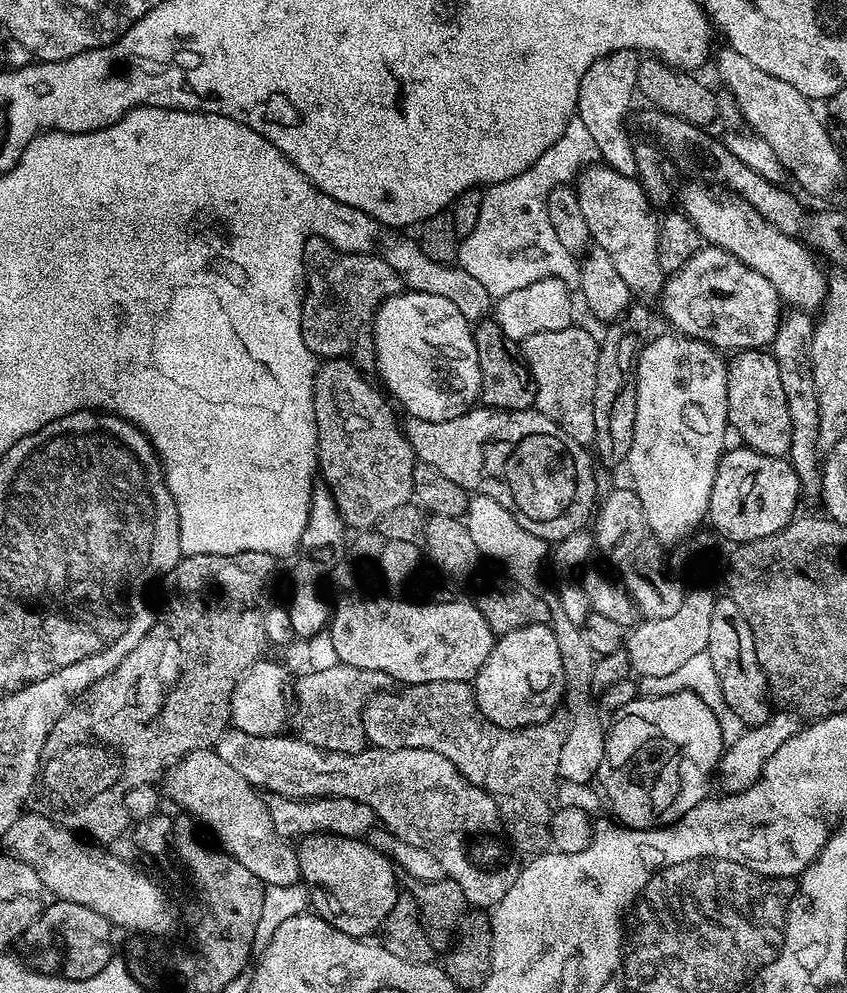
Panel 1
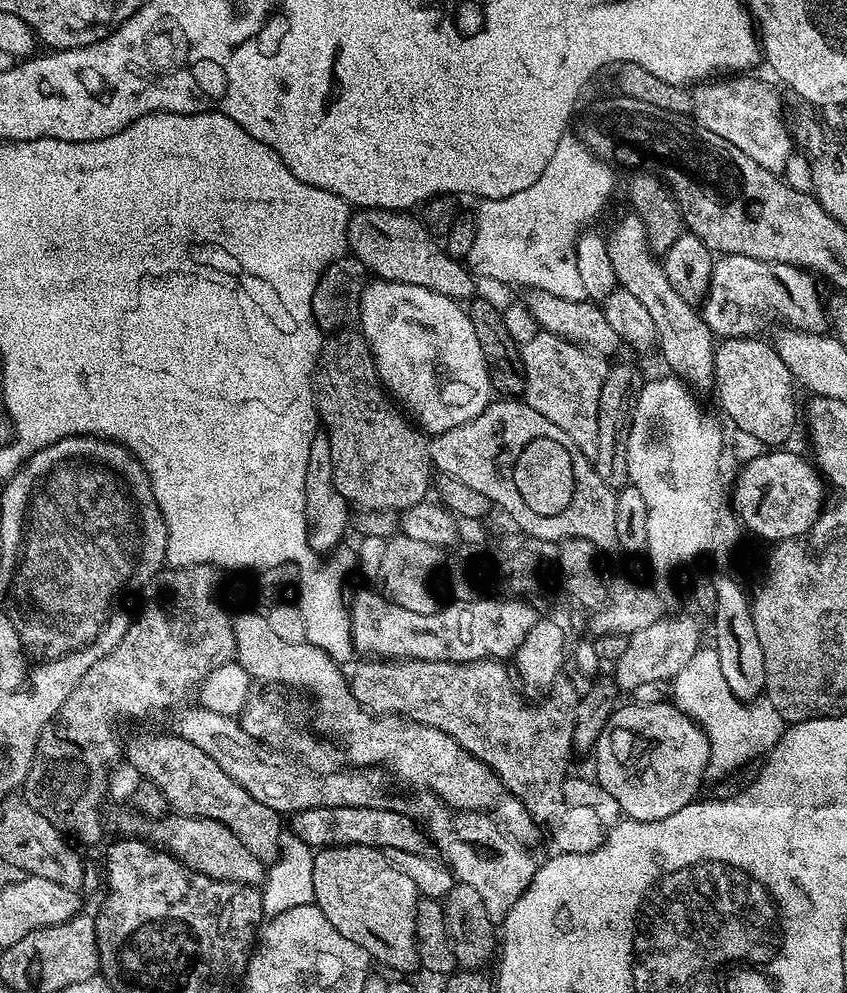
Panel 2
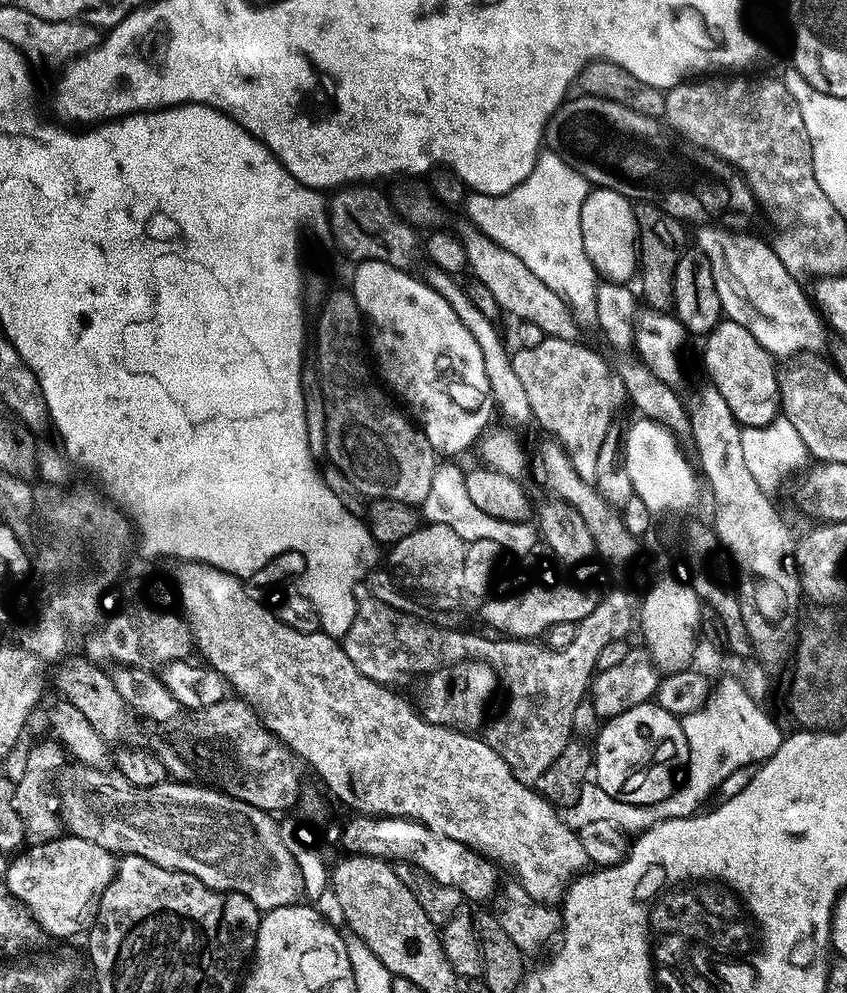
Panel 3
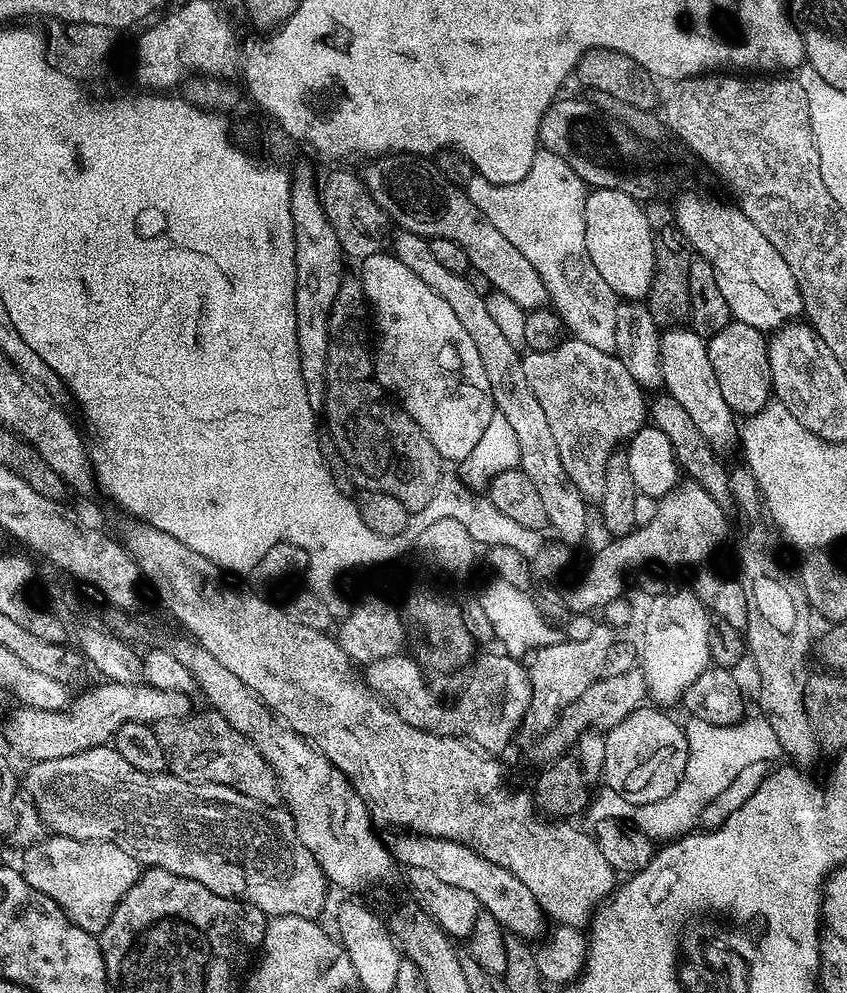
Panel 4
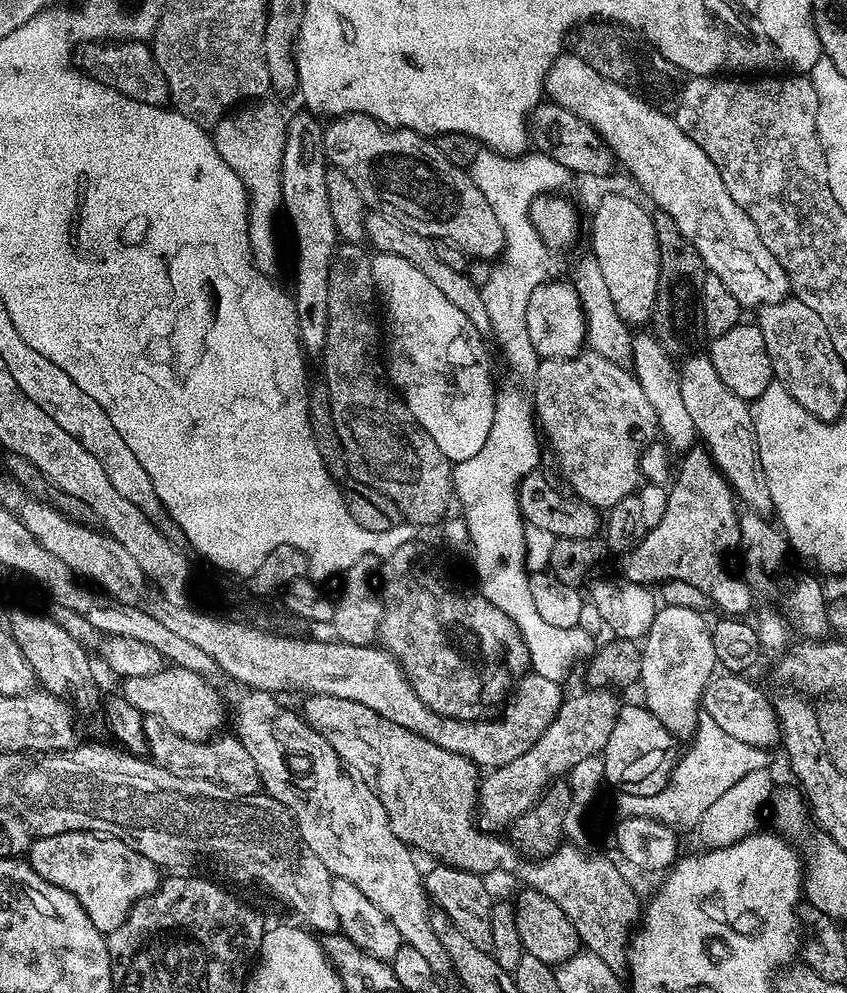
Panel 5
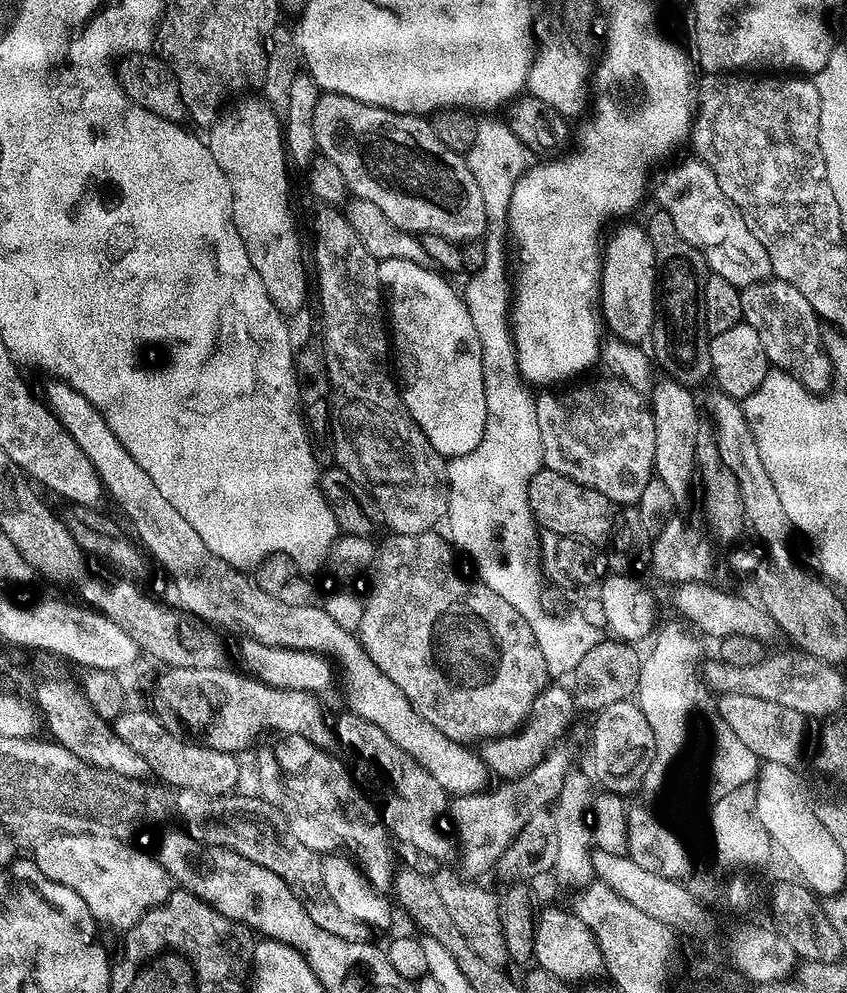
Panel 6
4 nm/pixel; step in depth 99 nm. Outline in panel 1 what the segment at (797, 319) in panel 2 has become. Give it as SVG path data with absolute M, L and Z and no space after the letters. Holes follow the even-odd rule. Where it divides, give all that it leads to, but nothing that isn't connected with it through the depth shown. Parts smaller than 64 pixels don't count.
M702 246L678 271L671 273L664 281L658 303L664 311L669 322L673 324L675 331L681 336L689 336L691 340L701 340L711 344L717 350L732 348L731 350L743 350L745 348L763 349L771 345L772 339L780 328L782 319L782 301L778 290L758 270L752 270L734 254L730 254L721 248Z

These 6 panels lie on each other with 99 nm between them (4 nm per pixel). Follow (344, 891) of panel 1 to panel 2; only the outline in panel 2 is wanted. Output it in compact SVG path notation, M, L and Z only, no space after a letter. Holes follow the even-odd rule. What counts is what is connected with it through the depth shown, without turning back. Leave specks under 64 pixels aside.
M342 846L321 848L314 855L314 902L326 914L330 926L350 938L354 946L362 946L373 961L397 968L397 973L408 974L412 967L420 964L420 949L416 946L416 905L418 893L414 882L389 862L379 848L370 846Z

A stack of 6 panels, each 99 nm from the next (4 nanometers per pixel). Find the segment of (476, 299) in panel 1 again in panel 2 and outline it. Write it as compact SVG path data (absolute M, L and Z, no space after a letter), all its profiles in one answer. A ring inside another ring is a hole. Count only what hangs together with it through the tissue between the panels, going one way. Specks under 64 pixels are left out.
M361 208L353 211L347 219L347 251L355 259L361 260L373 277L410 282L414 286L434 290L457 302L471 301L474 296L472 291L476 288L475 282L477 283L473 273L461 261L448 256L438 243L437 237L417 220L412 214L381 208Z

